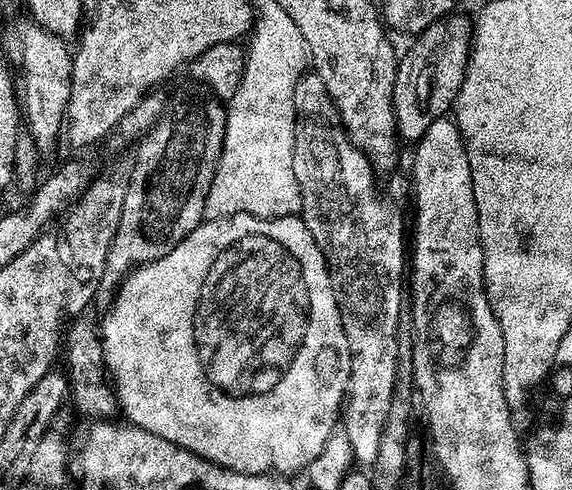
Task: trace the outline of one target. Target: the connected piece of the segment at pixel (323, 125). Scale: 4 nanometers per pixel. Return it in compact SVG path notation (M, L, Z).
M304 73L300 76L293 93L293 105L295 106L293 173L297 177L299 188L301 189L301 205L303 206L301 218L305 221L309 233L313 233L313 241L317 241L317 249L321 249L321 253L325 257L325 265L329 269L329 281L333 285L333 293L337 297L337 309L341 317L341 325L345 329L345 337L349 341L349 349L351 350L351 376L347 386L347 397L341 412L341 431L342 434L349 437L349 445L353 445L355 463L371 465L374 464L377 457L377 449L381 445L381 433L385 429L387 414L391 409L393 397L397 394L397 384L399 382L399 312L404 310L405 307L405 231L403 235L403 215L399 211L394 211L383 200L382 193L375 188L377 172L372 169L371 162L363 156L363 152L347 136L347 131L343 128L343 123L339 119L339 111L333 105L329 93L325 89L325 83L321 81L319 75Z

